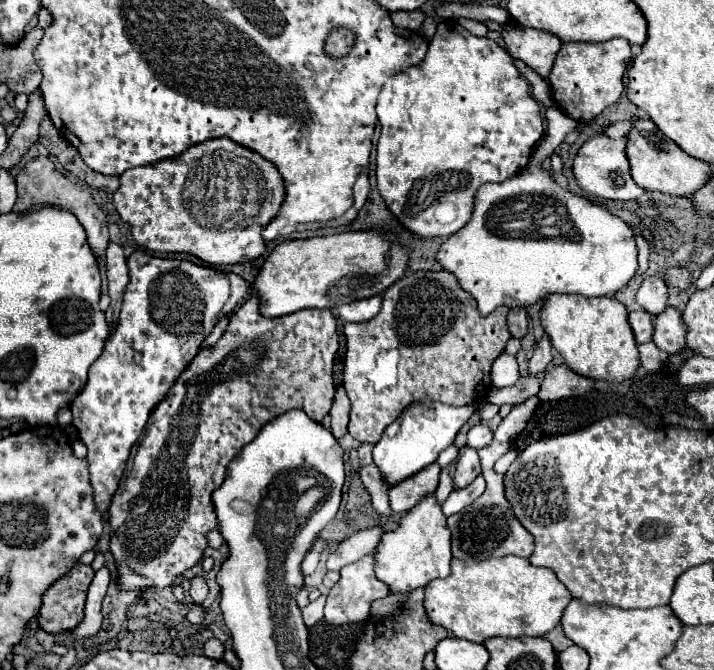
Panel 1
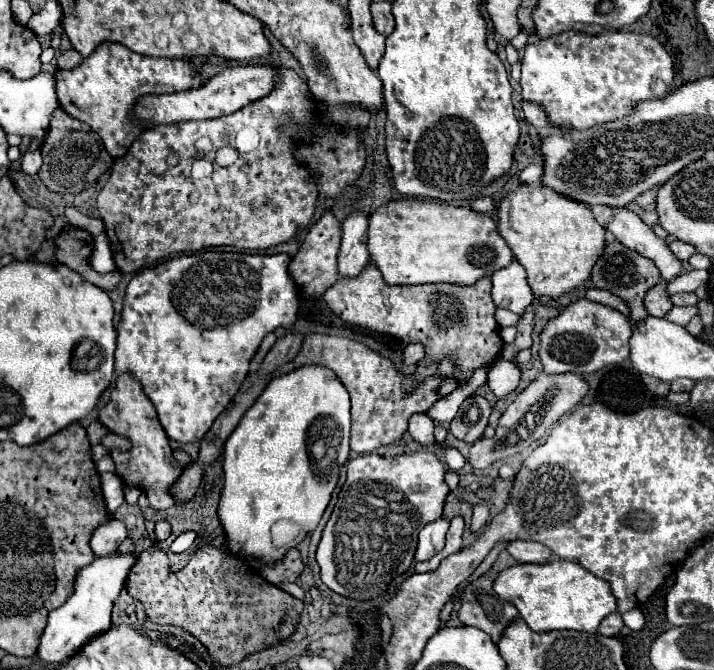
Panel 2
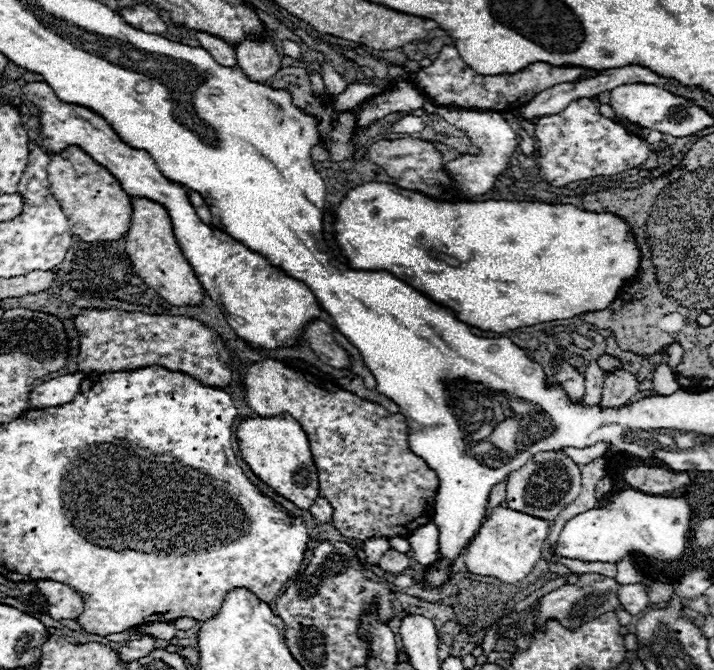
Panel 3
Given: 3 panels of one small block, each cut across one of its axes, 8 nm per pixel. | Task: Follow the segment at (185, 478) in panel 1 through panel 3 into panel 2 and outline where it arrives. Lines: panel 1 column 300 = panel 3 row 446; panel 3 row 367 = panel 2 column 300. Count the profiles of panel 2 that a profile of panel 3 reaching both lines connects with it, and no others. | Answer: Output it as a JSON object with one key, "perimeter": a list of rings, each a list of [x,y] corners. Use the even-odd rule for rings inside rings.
{"perimeter":[[[326,210],[322,218],[306,234],[298,254],[292,258],[290,268],[288,268],[290,276],[302,288],[304,296],[322,296],[324,290],[336,282],[338,278],[336,276],[336,252],[340,250],[340,236],[342,236],[342,228],[332,210]]]}

